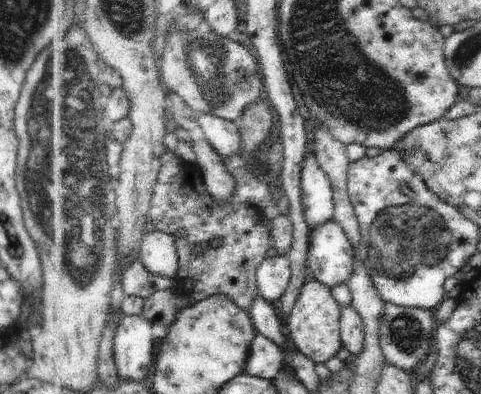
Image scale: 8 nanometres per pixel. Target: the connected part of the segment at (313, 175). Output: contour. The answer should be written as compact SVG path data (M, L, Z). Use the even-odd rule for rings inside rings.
M316 152L307 156L303 172L303 205L313 233L335 220L336 203L333 182L322 168Z

